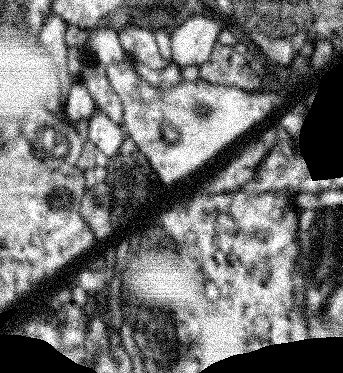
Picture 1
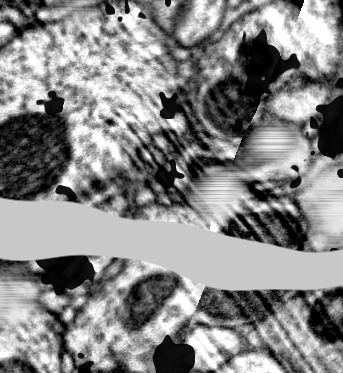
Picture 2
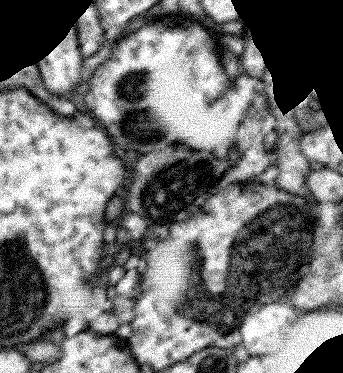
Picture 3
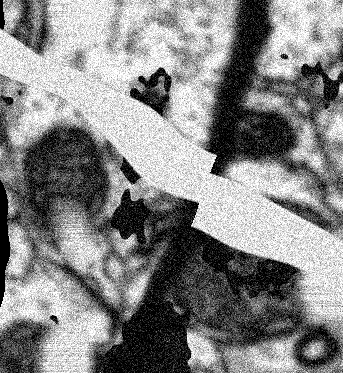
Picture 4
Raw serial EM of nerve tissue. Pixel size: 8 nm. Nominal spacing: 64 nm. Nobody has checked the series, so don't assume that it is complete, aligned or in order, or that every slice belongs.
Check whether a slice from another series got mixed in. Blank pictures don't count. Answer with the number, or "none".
1

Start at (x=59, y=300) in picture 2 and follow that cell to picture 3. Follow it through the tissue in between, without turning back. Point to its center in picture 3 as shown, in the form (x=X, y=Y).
(x=103, y=321)

